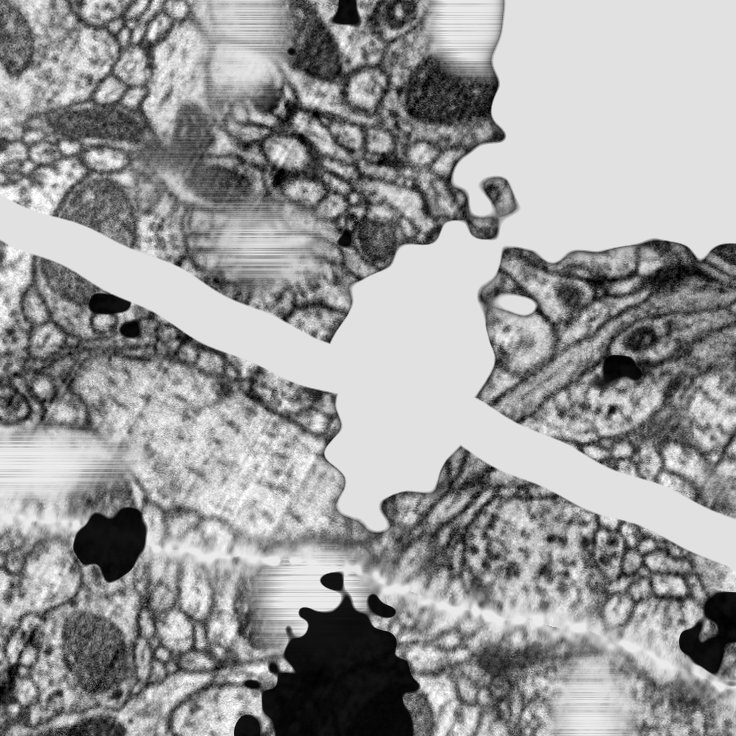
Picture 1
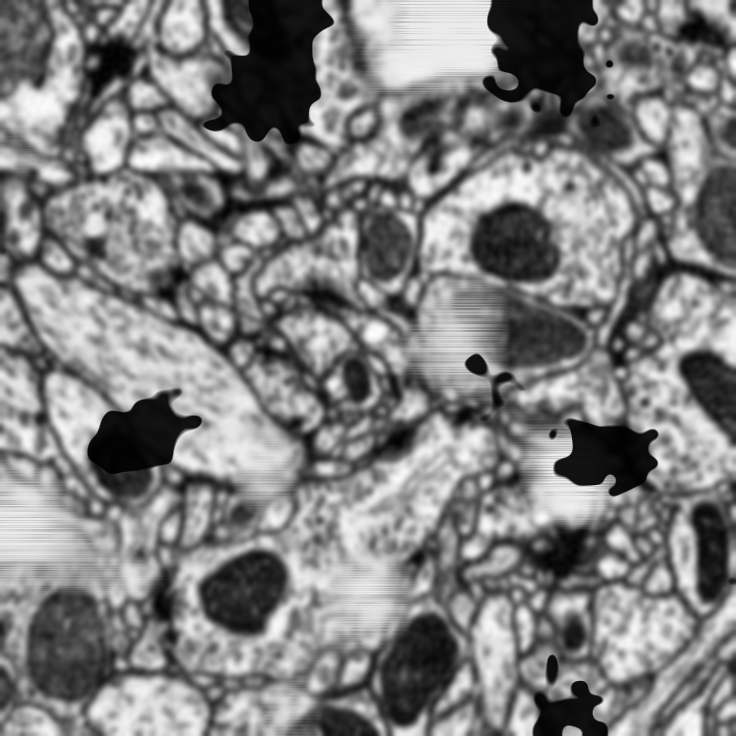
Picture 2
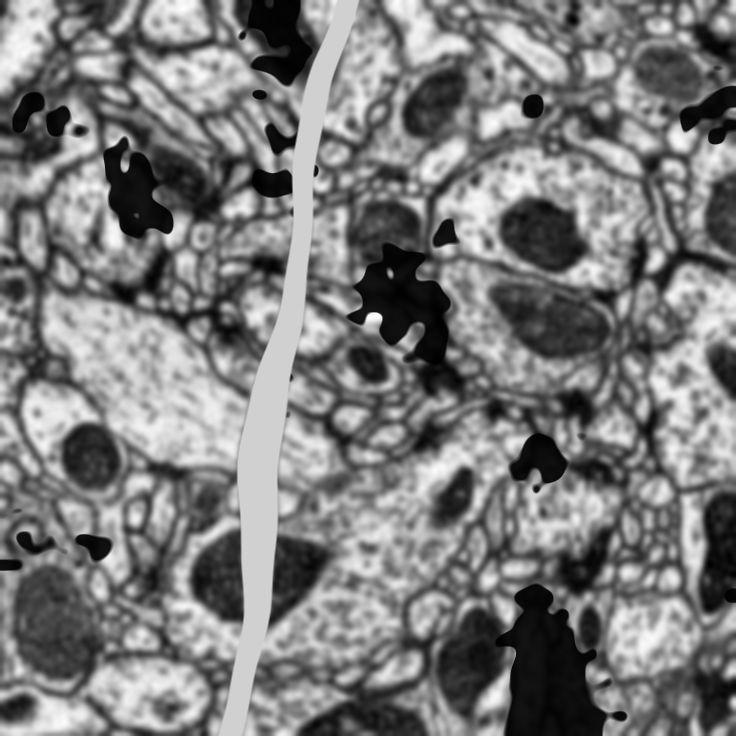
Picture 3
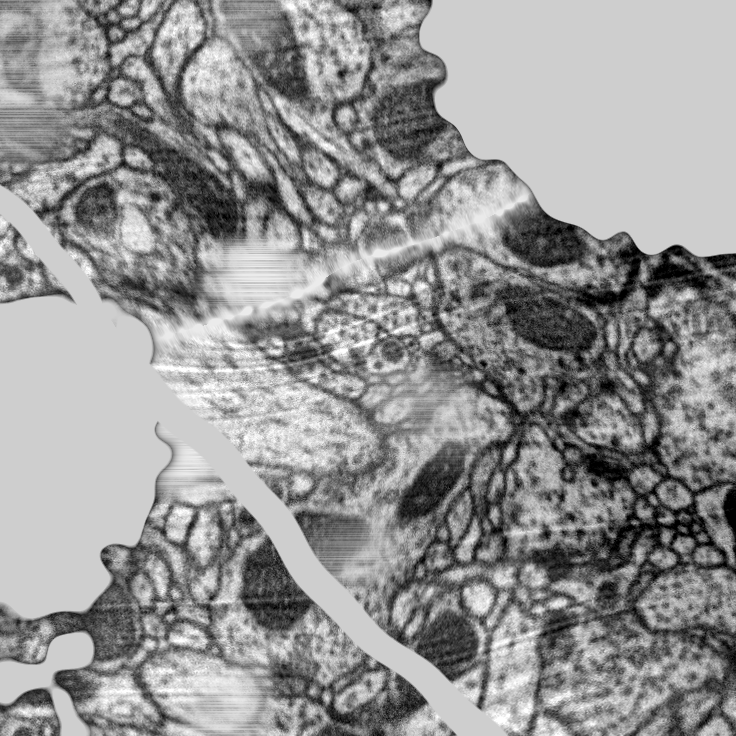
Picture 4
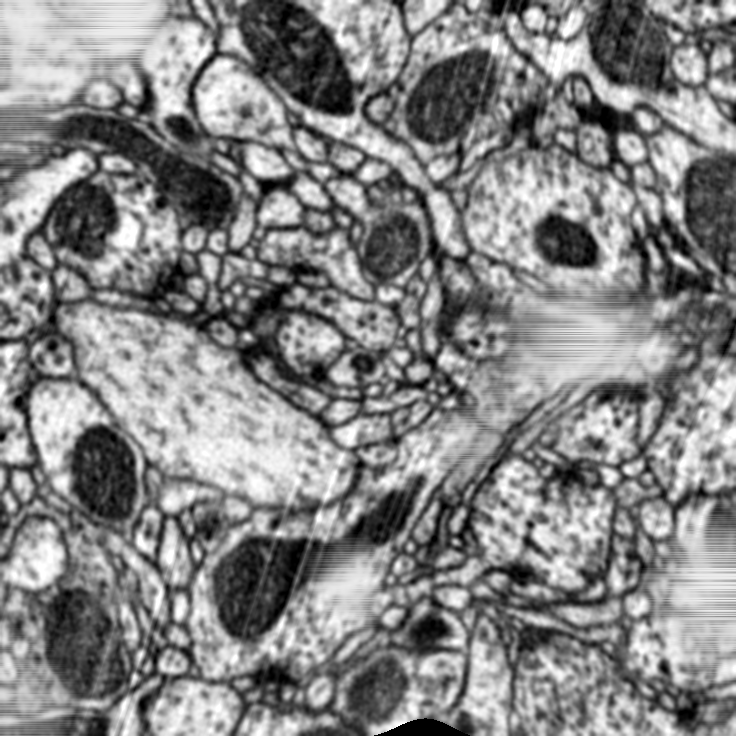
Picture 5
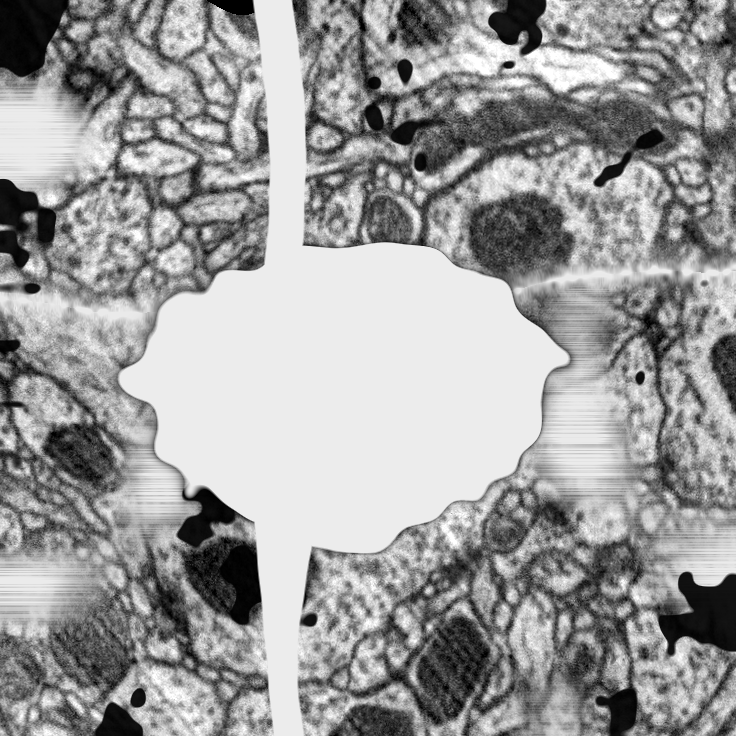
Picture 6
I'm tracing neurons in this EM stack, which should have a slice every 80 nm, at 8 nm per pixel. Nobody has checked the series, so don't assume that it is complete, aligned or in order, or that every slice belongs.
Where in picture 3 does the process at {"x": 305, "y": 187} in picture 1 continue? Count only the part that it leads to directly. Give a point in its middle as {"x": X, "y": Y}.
{"x": 244, "y": 206}

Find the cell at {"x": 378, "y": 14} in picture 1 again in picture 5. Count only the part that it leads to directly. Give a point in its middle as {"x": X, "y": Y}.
{"x": 426, "y": 5}

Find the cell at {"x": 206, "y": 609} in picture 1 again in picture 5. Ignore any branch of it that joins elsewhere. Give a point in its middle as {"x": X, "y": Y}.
{"x": 174, "y": 561}

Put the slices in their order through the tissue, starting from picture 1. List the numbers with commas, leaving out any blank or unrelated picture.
1, 5, 4, 3, 2, 6

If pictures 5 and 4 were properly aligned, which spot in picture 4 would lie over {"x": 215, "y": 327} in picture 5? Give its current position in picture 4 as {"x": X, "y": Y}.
{"x": 267, "y": 343}

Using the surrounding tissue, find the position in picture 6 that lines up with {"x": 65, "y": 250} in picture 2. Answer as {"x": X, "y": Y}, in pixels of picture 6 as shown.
{"x": 44, "y": 268}

